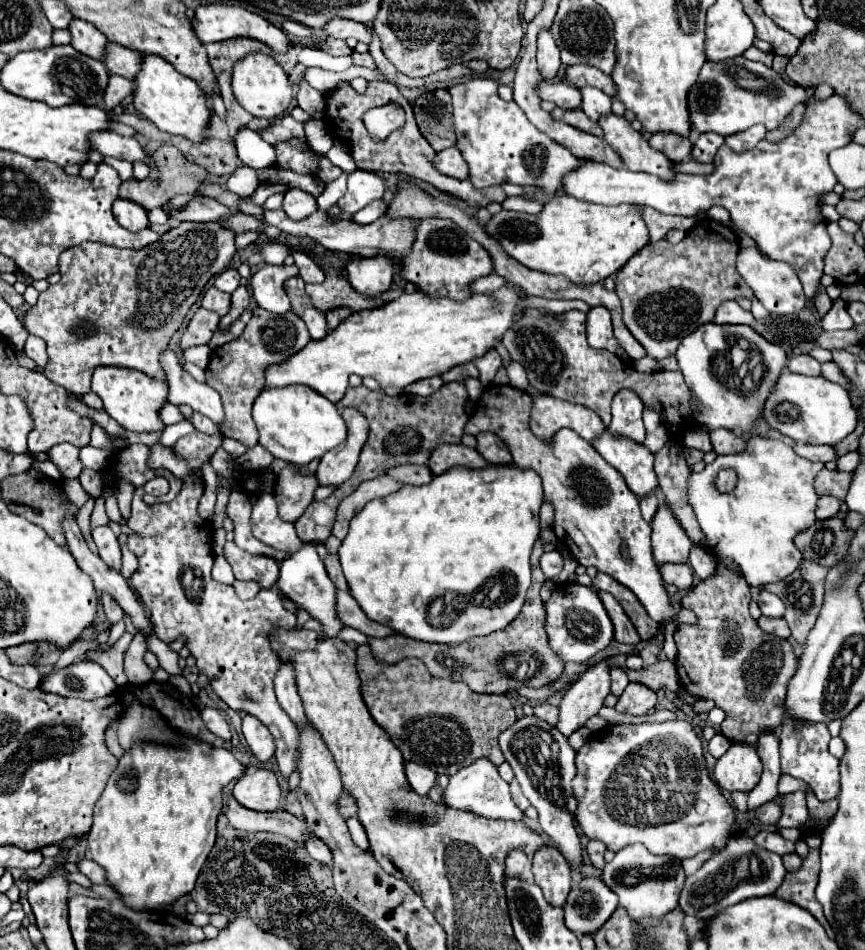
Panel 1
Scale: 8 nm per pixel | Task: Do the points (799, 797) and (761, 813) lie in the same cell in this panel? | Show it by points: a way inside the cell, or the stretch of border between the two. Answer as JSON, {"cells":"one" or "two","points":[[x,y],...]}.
{"cells":"two","points":[[775,825],[781,818],[783,811],[781,803],[777,800]]}

